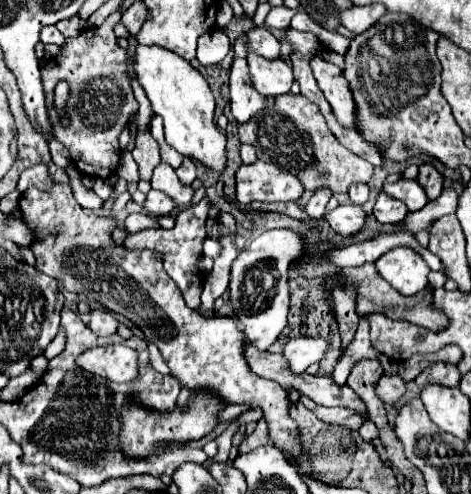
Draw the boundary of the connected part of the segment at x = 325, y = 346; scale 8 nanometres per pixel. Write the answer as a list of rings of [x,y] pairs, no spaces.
[[[292,339],[284,345],[282,355],[288,359],[290,369],[294,373],[304,373],[312,363],[324,359],[330,349],[330,341],[326,339]]]

